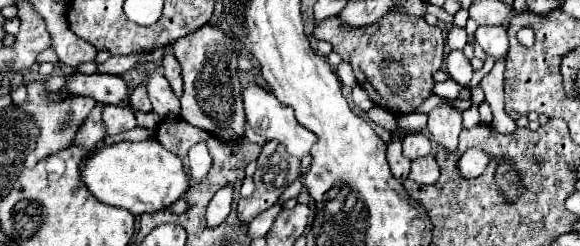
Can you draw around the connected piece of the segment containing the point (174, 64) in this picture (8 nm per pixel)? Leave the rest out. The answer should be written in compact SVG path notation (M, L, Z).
M164 56L162 60L162 74L166 76L166 80L172 86L172 92L180 98L182 96L182 76L180 76L180 64L174 56Z

